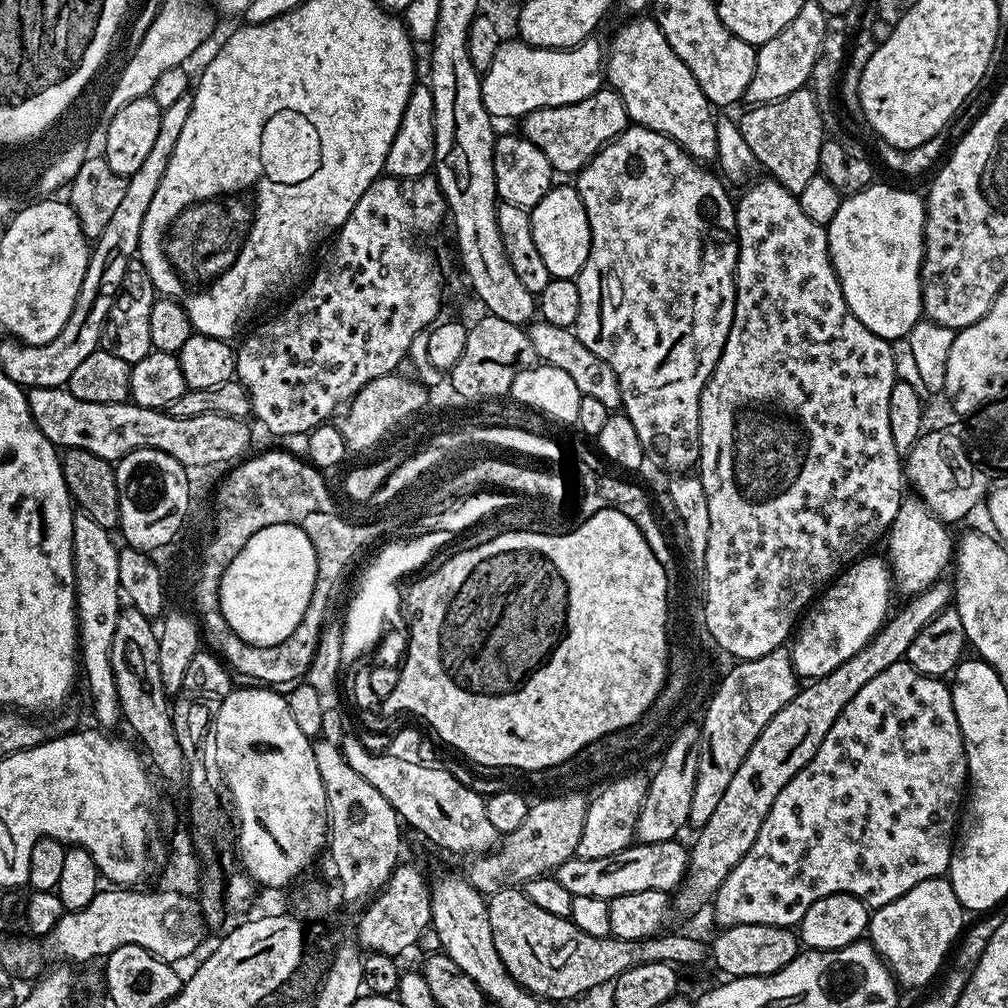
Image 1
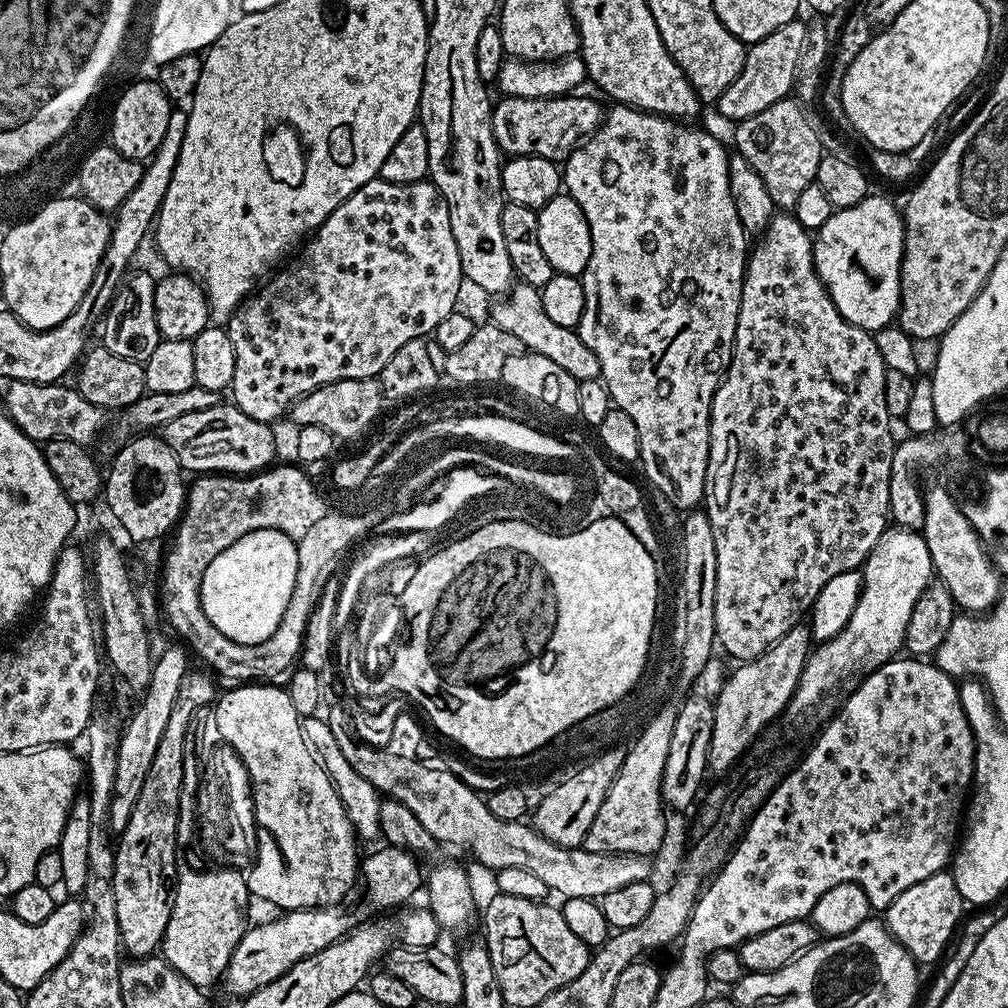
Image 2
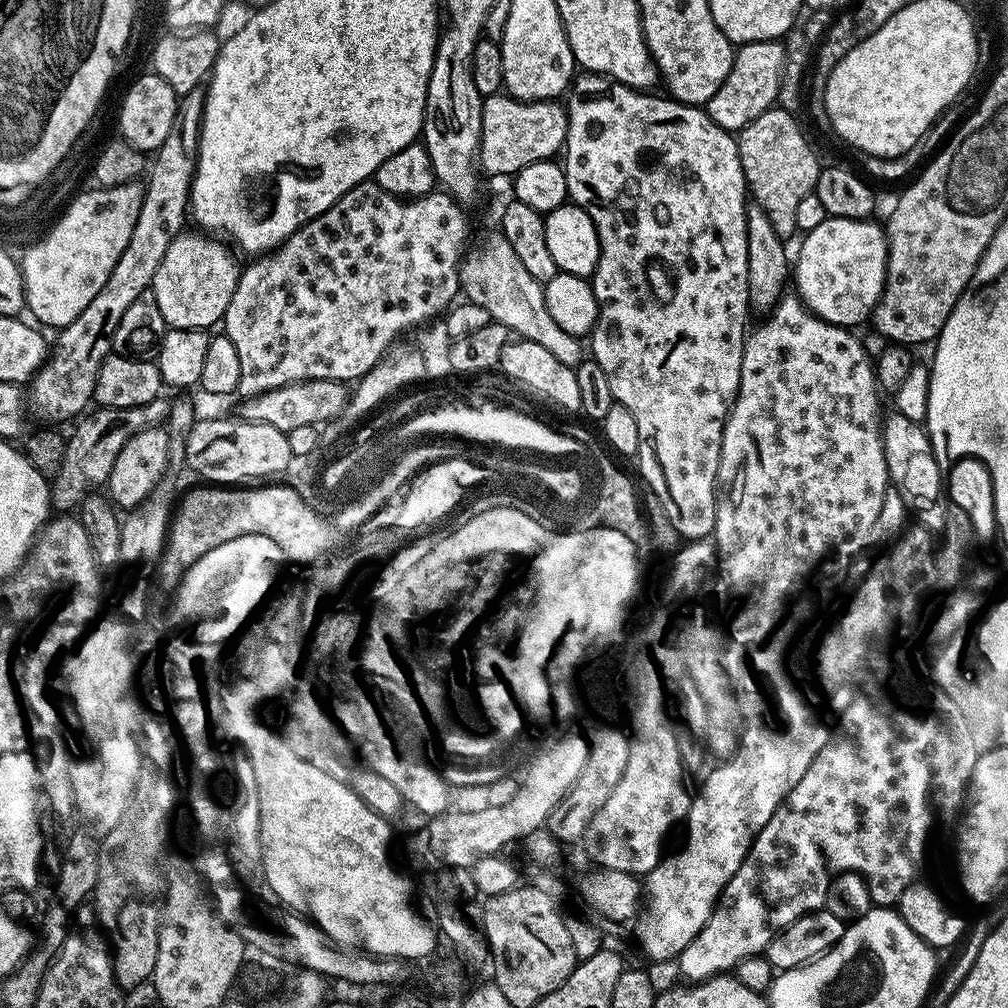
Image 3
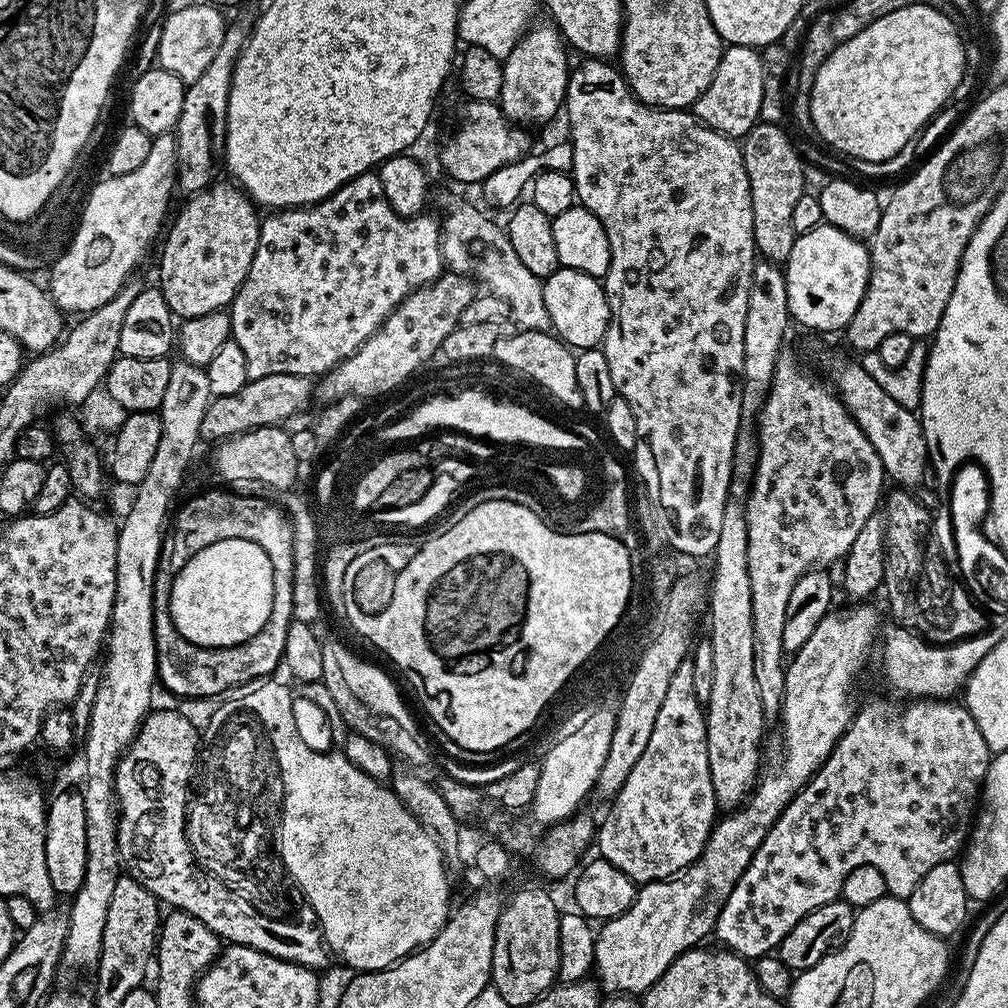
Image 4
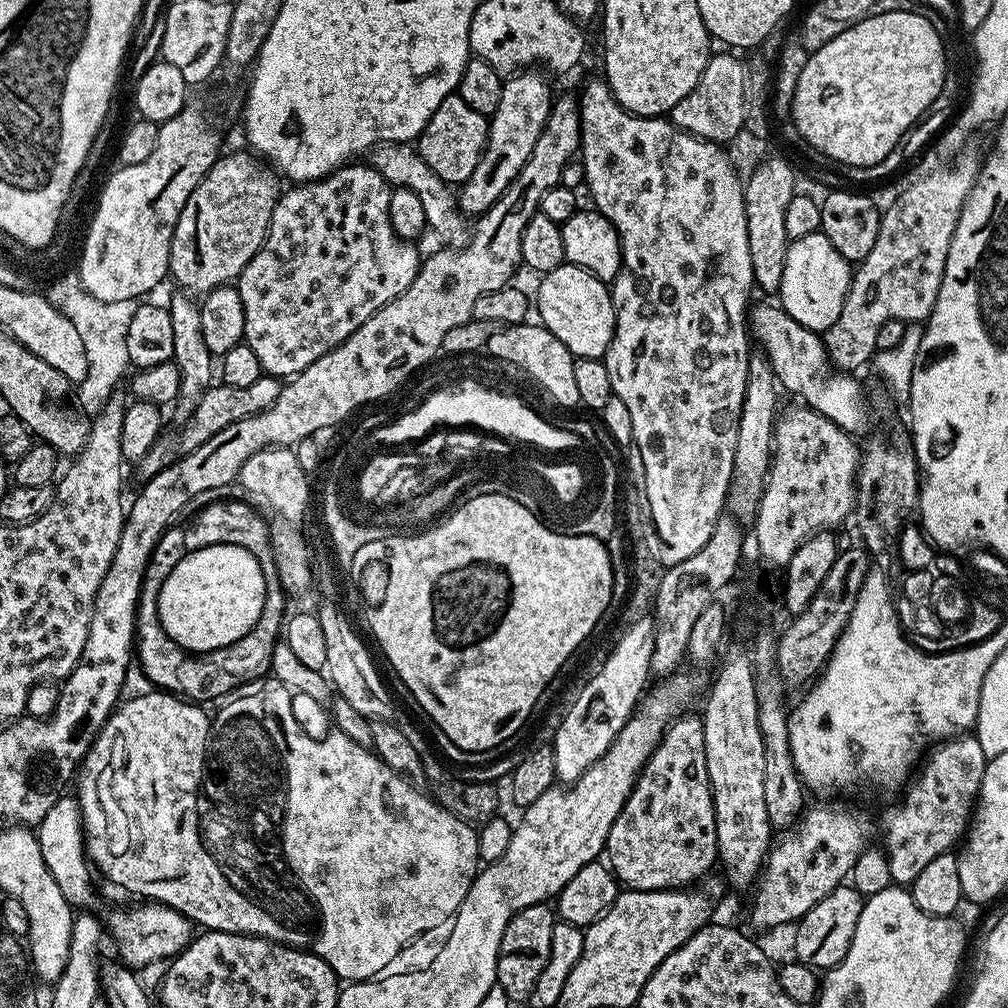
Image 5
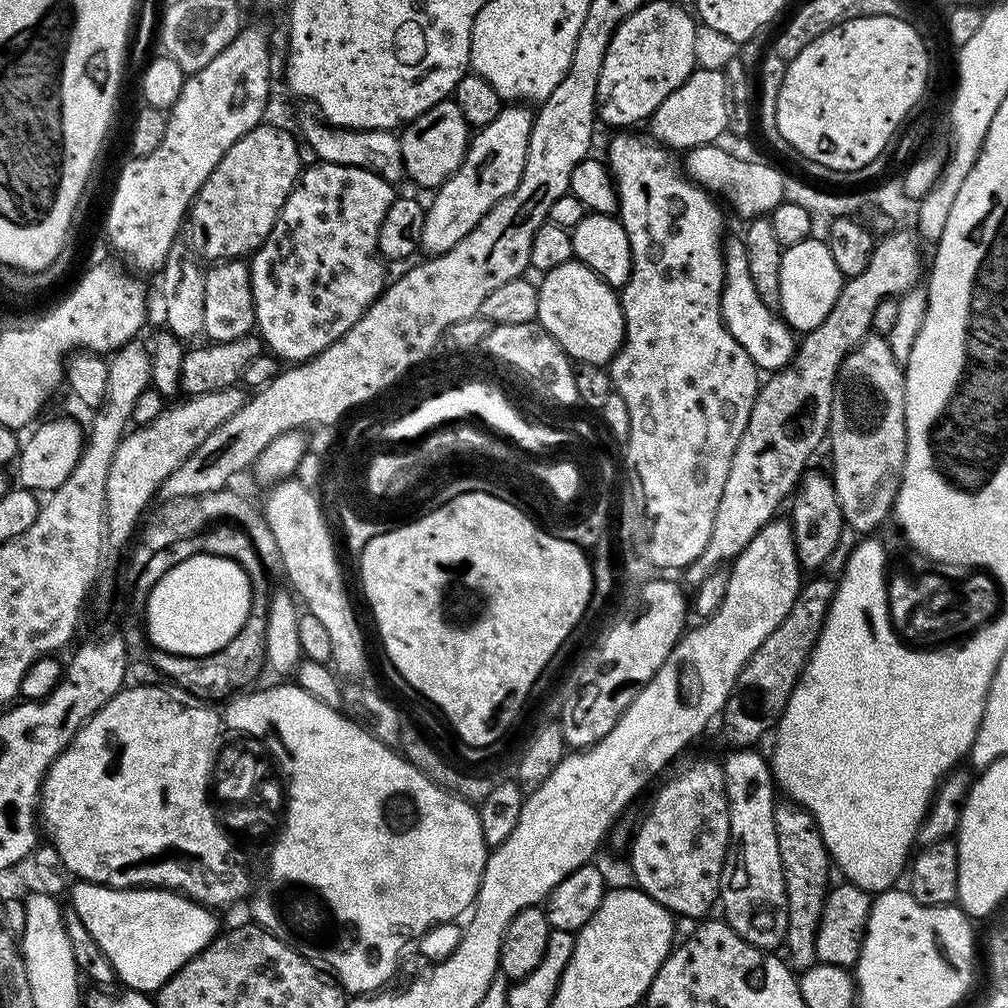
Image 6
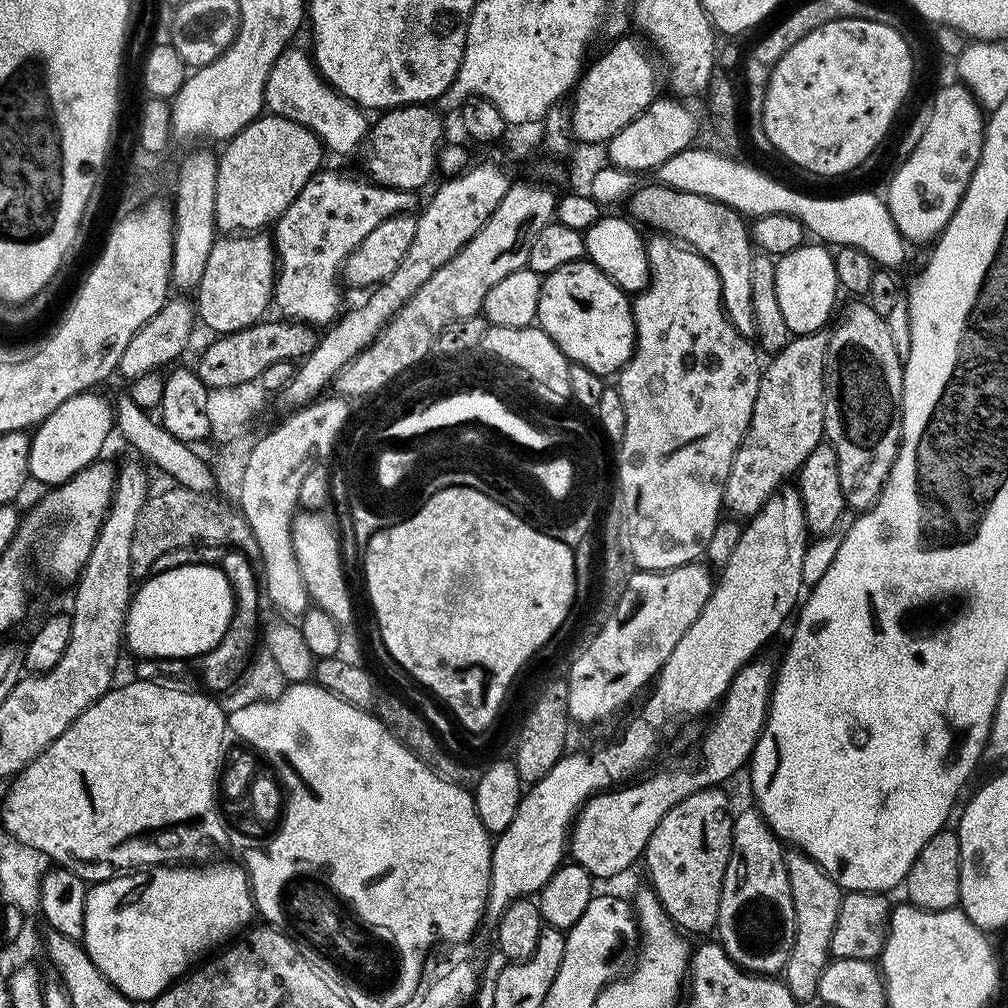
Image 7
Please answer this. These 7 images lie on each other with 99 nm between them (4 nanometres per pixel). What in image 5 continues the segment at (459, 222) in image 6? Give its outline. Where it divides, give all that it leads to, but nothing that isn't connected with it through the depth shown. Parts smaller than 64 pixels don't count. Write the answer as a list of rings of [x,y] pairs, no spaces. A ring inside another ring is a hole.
[[[521,70],[504,80],[498,110],[494,110],[488,122],[488,141],[482,158],[478,166],[474,166],[474,174],[470,174],[470,178],[466,178],[466,182],[458,188],[460,211],[469,217],[479,217],[490,206],[494,206],[498,198],[502,198],[522,166],[526,166],[534,150],[534,142],[538,142],[538,134],[542,134],[542,126],[546,126],[546,118],[550,118],[554,91],[534,71],[536,70]]]

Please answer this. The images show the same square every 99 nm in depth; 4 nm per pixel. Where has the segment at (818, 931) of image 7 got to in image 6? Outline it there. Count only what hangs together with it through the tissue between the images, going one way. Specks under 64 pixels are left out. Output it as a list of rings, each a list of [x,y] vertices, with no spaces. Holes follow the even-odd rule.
[[[777,803],[774,810],[774,830],[778,830],[778,854],[782,854],[788,903],[788,925],[783,947],[788,948],[786,959],[789,965],[793,969],[803,970],[817,963],[816,935],[818,922],[822,918],[824,900],[828,897],[830,887],[830,857],[822,842],[820,829],[816,826],[816,819],[799,804]]]

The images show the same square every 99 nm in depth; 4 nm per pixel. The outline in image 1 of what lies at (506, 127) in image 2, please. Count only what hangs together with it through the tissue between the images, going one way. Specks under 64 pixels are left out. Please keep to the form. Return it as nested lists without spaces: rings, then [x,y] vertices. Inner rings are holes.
[[[601,86],[590,98],[582,98],[582,102],[534,110],[522,117],[522,124],[522,135],[550,158],[553,169],[571,174],[581,172],[610,141],[630,127],[622,98],[607,86]]]

